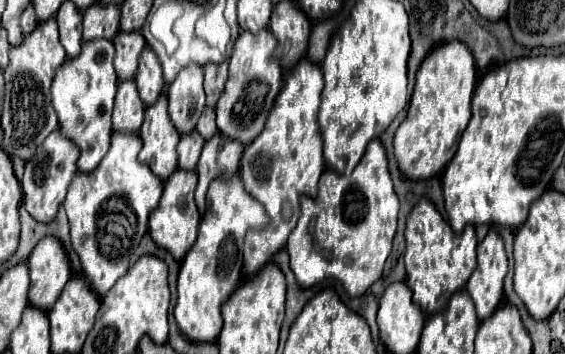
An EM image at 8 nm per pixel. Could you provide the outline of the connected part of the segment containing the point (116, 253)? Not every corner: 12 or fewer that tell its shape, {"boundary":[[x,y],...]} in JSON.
{"boundary":[[136,133],[70,181],[72,247],[96,293],[128,271],[162,197]]}

